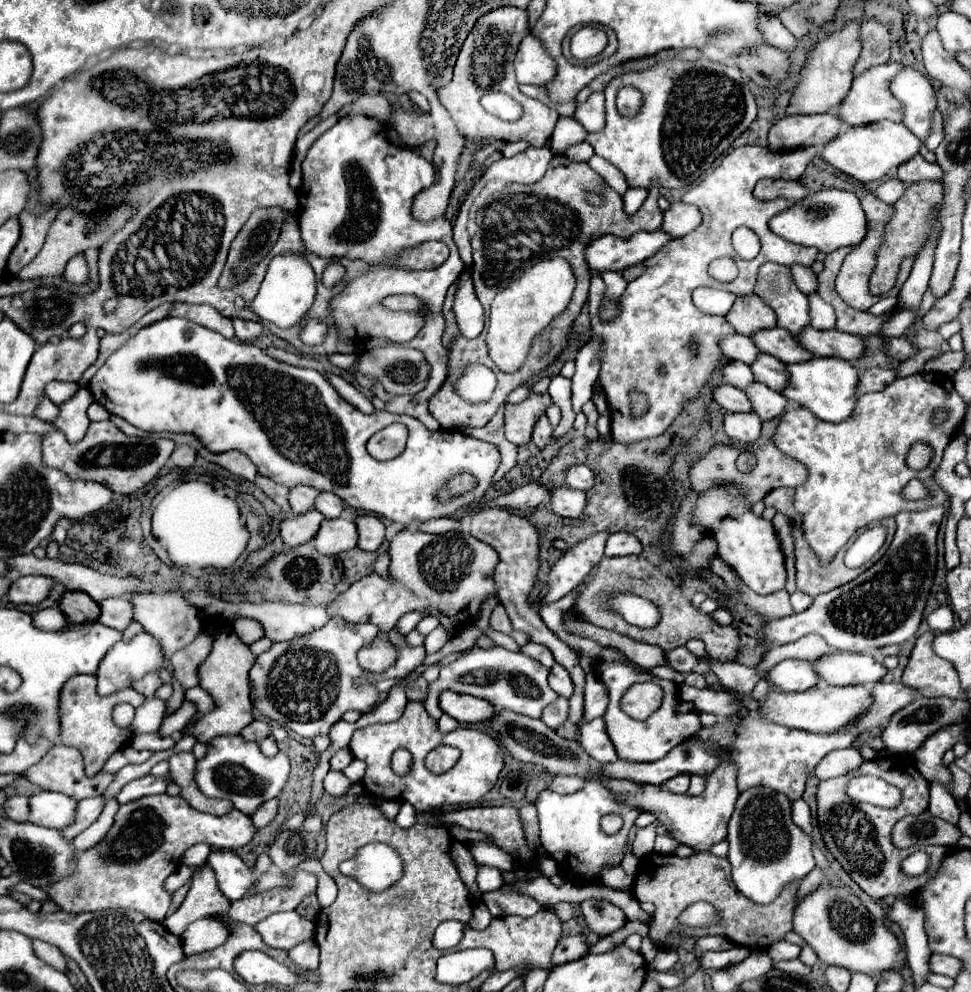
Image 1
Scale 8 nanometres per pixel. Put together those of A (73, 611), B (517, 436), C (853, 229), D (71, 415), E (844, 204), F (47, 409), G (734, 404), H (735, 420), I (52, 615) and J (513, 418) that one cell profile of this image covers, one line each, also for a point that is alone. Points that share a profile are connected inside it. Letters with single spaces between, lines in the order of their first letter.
A
B J
C E
D
F
G
H
I

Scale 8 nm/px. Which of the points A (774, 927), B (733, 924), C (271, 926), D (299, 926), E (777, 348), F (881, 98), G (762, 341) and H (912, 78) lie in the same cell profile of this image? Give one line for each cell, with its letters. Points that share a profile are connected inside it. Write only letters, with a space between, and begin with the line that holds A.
A B
C D
E G
F
H

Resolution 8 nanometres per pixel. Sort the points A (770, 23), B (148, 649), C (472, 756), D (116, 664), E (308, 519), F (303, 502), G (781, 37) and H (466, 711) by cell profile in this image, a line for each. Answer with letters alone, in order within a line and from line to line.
A G
B D
C
E
F
H

